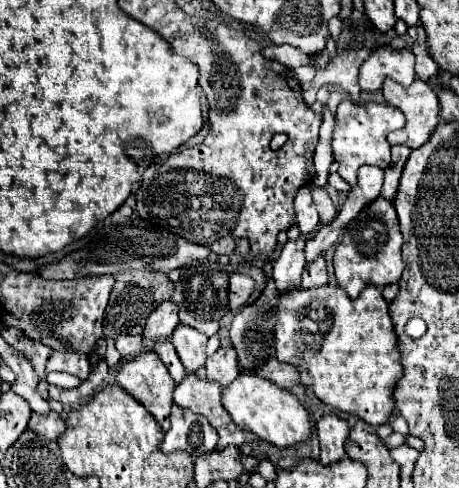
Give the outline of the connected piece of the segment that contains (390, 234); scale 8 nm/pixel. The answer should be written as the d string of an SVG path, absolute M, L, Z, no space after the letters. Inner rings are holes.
M380 196L370 206L366 206L356 220L352 220L346 226L342 242L336 246L332 264L334 264L334 276L338 280L338 286L344 288L352 300L356 300L362 288L368 284L374 286L398 284L404 270L400 248L402 248L402 234L400 234L396 210L392 202Z

